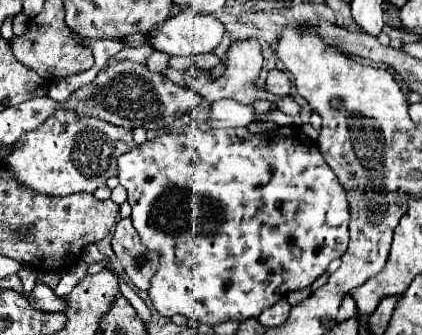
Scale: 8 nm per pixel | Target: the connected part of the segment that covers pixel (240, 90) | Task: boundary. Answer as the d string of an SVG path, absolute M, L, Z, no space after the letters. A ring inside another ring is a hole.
M250 38L246 42L232 42L230 50L242 50L242 62L240 62L240 58L230 58L228 56L228 70L225 69L221 77L213 80L209 70L206 70L203 76L196 78L196 74L194 74L192 78L188 78L188 88L192 88L194 92L207 99L210 103L223 98L236 100L236 102L242 102L242 104L252 104L256 99L267 99L283 113L292 117L299 117L300 107L291 96L279 97L254 86L254 80L258 78L258 72L260 72L260 64L258 64L258 60L260 60L260 44L254 38Z

